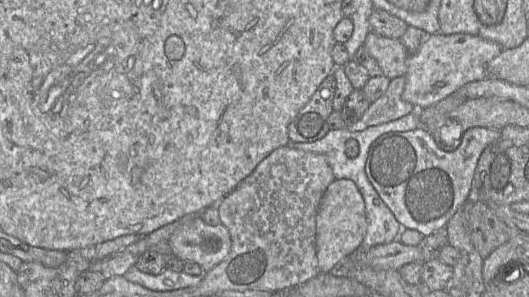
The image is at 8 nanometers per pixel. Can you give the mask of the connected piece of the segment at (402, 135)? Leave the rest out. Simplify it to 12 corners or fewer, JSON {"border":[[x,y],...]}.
{"border":[[423,126],[386,133],[366,176],[400,224],[428,236],[473,199],[498,129],[457,149]]}

